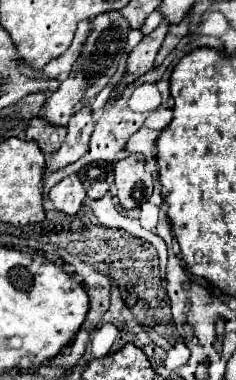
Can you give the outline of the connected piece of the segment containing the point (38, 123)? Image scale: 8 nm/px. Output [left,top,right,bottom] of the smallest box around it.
[26,117,66,153]

